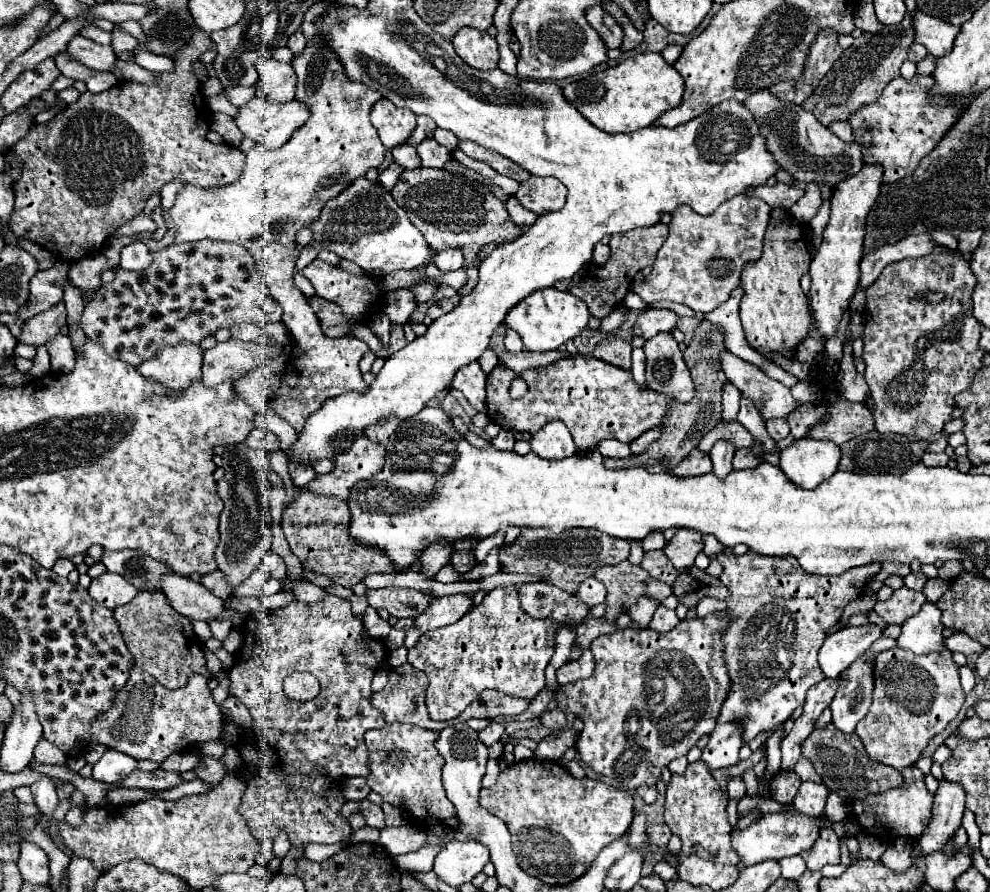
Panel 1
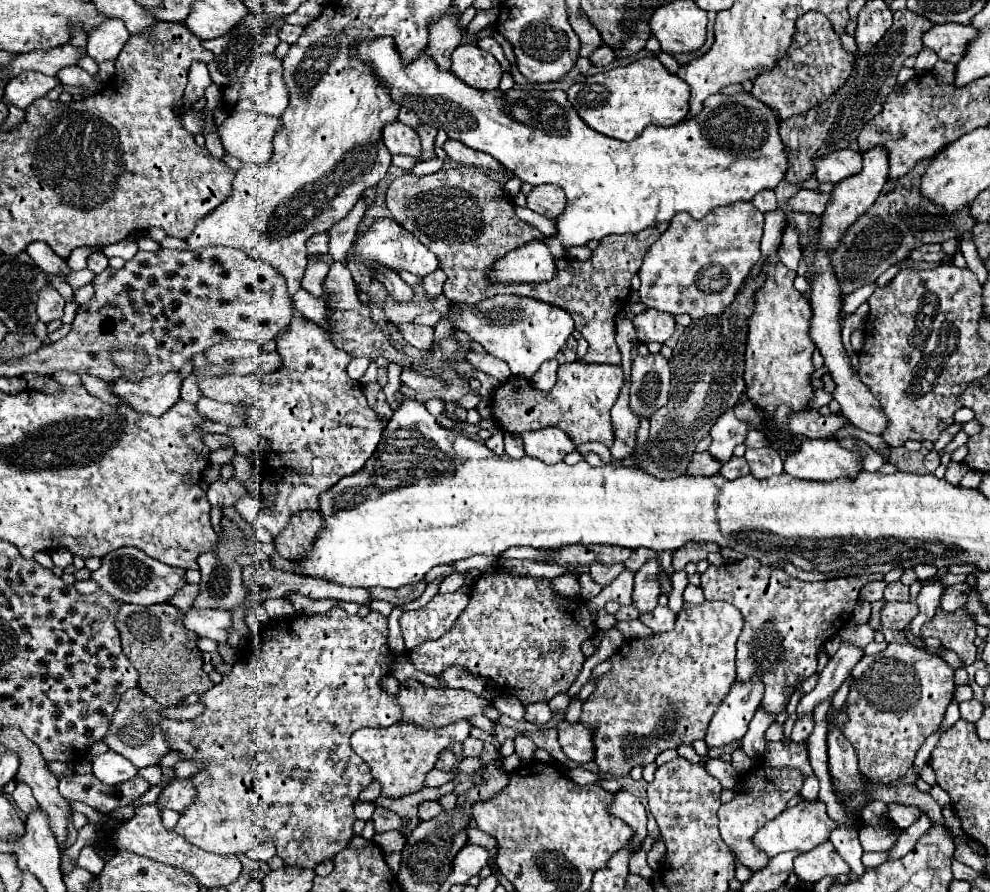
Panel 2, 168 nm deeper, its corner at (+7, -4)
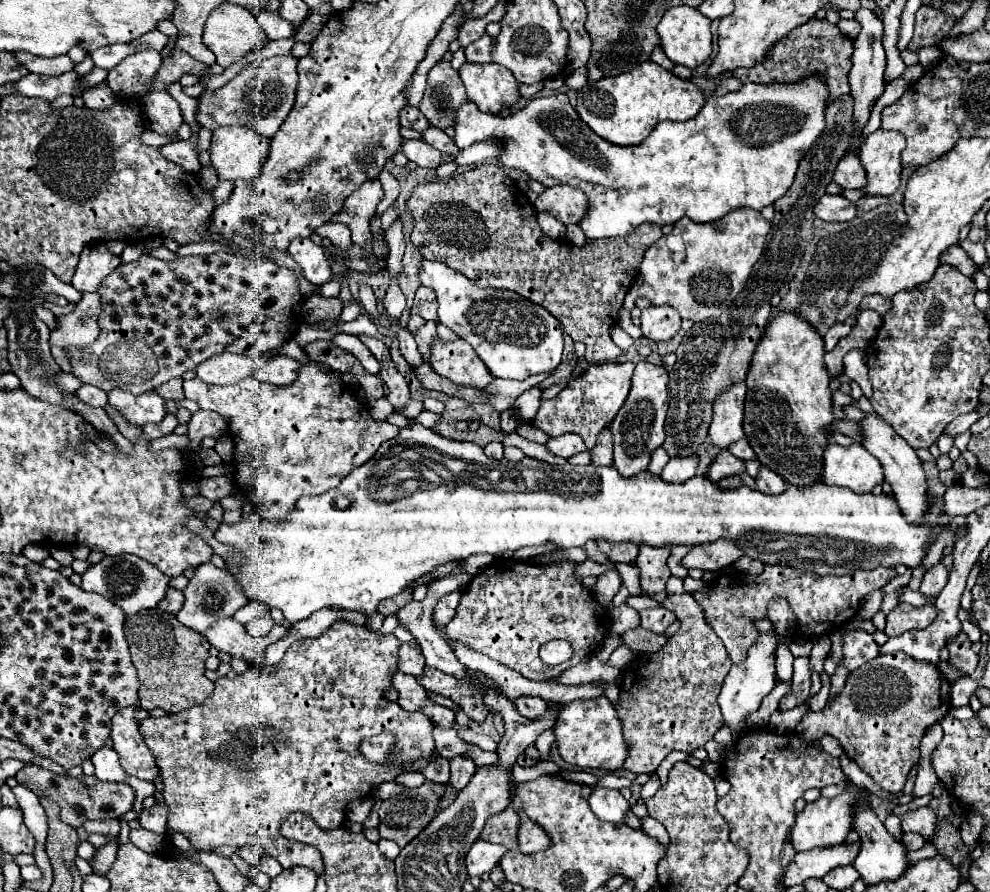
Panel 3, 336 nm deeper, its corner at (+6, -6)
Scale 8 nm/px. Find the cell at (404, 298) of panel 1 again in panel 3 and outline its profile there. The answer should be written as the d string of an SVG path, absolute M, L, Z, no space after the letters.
M367 181L367 185L361 185L351 197L347 197L343 211L339 213L339 217L335 217L337 223L349 225L353 243L363 249L363 259L369 265L379 263L379 259L373 253L369 221L375 215L381 199L383 199L381 183L379 181Z

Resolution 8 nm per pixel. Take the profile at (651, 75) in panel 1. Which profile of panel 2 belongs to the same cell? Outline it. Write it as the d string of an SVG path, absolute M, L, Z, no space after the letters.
M654 55L636 59L624 67L586 75L566 93L568 101L588 127L620 141L636 139L648 125L676 125L686 119L690 109L688 83L678 75L668 73L668 69Z

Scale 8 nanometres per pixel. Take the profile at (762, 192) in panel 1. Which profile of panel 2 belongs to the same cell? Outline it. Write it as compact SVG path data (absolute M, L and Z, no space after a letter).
M800 189L796 197L788 201L790 209L794 211L804 211L804 213L816 213L822 215L826 211L826 203L830 201L830 193L820 193L820 191L806 191Z

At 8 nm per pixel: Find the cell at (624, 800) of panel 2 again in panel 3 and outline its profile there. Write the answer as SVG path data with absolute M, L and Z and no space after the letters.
M595 787L591 797L589 797L589 807L591 811L607 821L607 815L613 815L613 823L625 823L627 821L627 813L631 811L631 803L615 789L603 789L603 787Z

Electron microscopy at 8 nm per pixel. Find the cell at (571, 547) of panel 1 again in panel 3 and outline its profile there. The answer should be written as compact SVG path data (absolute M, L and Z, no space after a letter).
M597 541L599 549L613 563L629 563L629 561L635 561L635 551L637 551L637 545L607 545L605 541Z

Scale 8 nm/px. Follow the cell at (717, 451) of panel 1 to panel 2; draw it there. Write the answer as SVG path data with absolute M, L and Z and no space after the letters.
M734 409L722 413L718 417L718 421L712 425L710 429L710 437L712 443L708 447L708 451L720 461L726 463L732 457L732 451L736 445L740 445L744 441L748 433L748 423L742 423L736 415Z

